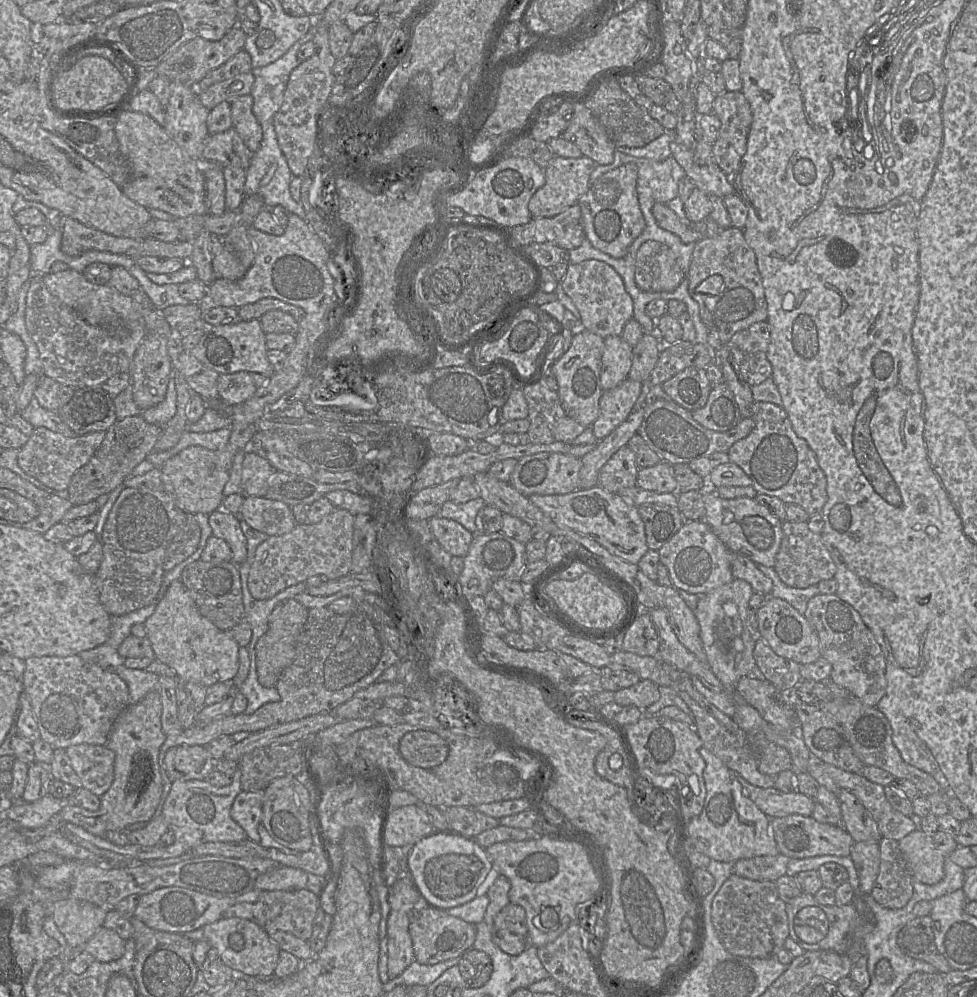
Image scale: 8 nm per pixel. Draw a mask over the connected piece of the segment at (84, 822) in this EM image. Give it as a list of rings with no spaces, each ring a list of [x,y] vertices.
[[[157,690],[149,692],[135,704],[129,704],[115,720],[106,746],[115,753],[114,780],[109,790],[103,794],[98,811],[70,805],[64,807],[45,826],[23,832],[30,841],[61,832],[66,823],[78,825],[99,837],[105,838],[108,831],[121,831],[127,826],[146,822],[162,814],[163,803],[167,798],[172,782],[159,763],[161,747],[166,739],[162,730],[162,702]]]

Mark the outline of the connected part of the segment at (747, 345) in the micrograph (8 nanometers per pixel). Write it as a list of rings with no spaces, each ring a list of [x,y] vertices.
[[[757,322],[735,333],[726,344],[743,379],[750,386],[772,377],[772,366],[767,358],[769,343],[768,323]]]

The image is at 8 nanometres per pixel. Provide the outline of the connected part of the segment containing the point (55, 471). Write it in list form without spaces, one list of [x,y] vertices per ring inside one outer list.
[[[45,427],[35,428],[26,444],[19,449],[18,464],[26,474],[36,478],[45,486],[57,492],[65,492],[76,472],[96,453],[105,434],[104,431],[98,431],[71,438]]]

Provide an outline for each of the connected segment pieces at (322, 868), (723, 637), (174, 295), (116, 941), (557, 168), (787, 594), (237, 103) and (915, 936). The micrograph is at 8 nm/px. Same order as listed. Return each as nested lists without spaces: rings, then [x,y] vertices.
[[[265,848],[265,858],[273,860],[280,865],[302,869],[324,878],[329,875],[330,864],[322,853],[312,850],[301,852],[298,855],[288,855],[275,848]]]
[[[733,579],[714,590],[698,595],[694,614],[700,627],[700,637],[707,657],[707,663],[724,686],[723,693],[716,693],[705,687],[695,676],[690,676],[697,690],[724,714],[732,717],[734,705],[726,693],[733,693],[736,684],[744,676],[765,679],[757,668],[753,651],[758,634],[749,627],[748,602],[754,593],[751,585],[742,579]]]
[[[134,265],[132,269],[129,269],[129,272],[139,281],[141,289],[144,290],[153,306],[158,311],[162,312],[167,307],[173,305],[187,305],[191,303],[180,296],[178,285],[156,284],[147,277],[146,272],[138,265]]]
[[[102,926],[80,950],[88,952],[98,962],[107,963],[122,957],[125,950],[125,940],[114,930]]]
[[[554,156],[545,168],[545,184],[533,194],[528,203],[532,218],[553,217],[576,204],[579,198],[588,191],[590,175],[597,165],[586,156],[580,158]]]
[[[756,564],[757,568],[773,583],[770,596],[781,598],[791,604],[801,615],[805,614],[809,600],[820,594],[817,585],[811,585],[807,588],[794,588],[786,585],[779,578],[772,567],[766,567],[762,564]]]
[[[251,94],[240,96],[231,103],[231,117],[234,129],[250,152],[259,149],[262,141],[262,127],[253,113]]]
[[[930,915],[909,921],[899,931],[897,944],[905,955],[931,964],[940,974],[948,974],[953,970],[935,945]]]

